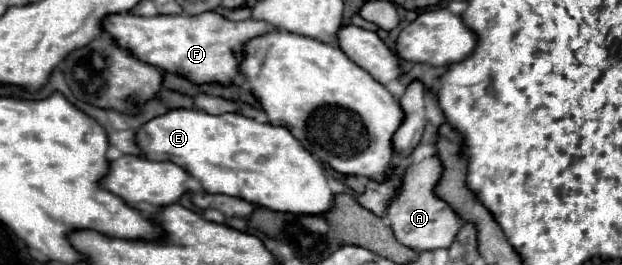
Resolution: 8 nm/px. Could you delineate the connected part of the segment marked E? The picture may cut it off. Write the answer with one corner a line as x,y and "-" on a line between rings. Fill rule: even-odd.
169,110
165,116
153,118
137,132
137,144
143,150
145,158
169,160
185,168
211,194
237,196
269,210
311,216
321,216
321,212
329,212
329,204
333,204
335,192
327,184
323,162
317,160
317,156
313,156
307,148
301,148
301,142
287,128
281,126
259,124
257,120
241,114
211,116
201,110

